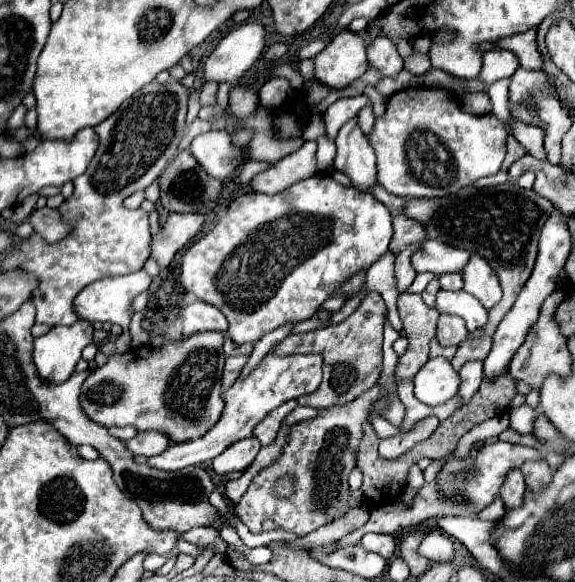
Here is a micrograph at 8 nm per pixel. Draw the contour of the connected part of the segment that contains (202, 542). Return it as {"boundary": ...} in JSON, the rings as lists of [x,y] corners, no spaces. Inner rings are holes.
{"boundary":[[[200,526],[200,528],[190,528],[188,532],[182,534],[184,540],[196,544],[196,546],[214,546],[214,552],[216,554],[222,554],[226,556],[226,550],[228,550],[228,544],[220,538],[220,532],[216,528],[208,528],[208,526]]]}

